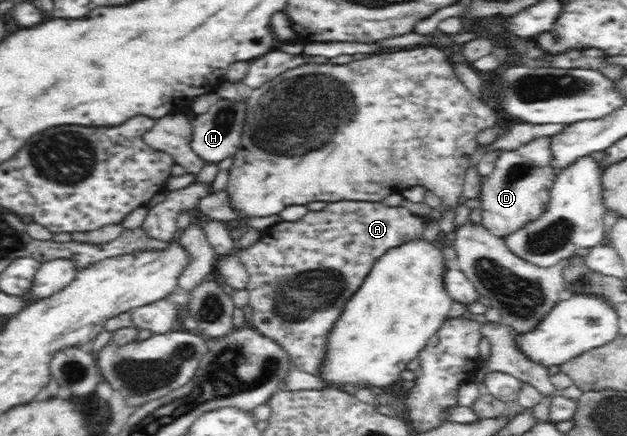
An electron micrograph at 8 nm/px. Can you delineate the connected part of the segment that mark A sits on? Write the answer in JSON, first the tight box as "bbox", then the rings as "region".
{"bbox":[235,201,425,374],"region":[[[339,201],[336,203],[327,203],[320,211],[309,210],[309,212],[298,221],[283,220],[281,223],[267,228],[262,232],[260,239],[254,245],[251,245],[248,249],[238,248],[235,251],[249,273],[250,279],[245,289],[249,296],[248,306],[251,306],[251,324],[253,324],[255,329],[263,333],[263,336],[277,340],[290,354],[290,359],[293,364],[300,366],[303,371],[309,374],[317,374],[317,368],[319,368],[321,358],[323,358],[323,352],[325,352],[325,336],[327,336],[327,332],[333,328],[335,320],[339,320],[339,315],[343,312],[344,304],[347,304],[347,300],[351,300],[351,296],[358,291],[358,288],[363,284],[366,276],[374,267],[375,261],[380,256],[383,256],[387,251],[399,248],[399,246],[405,246],[405,244],[421,243],[423,241],[423,226],[425,226],[425,219],[423,217],[412,213],[401,205],[398,207],[390,207],[384,205],[382,202]]]}

